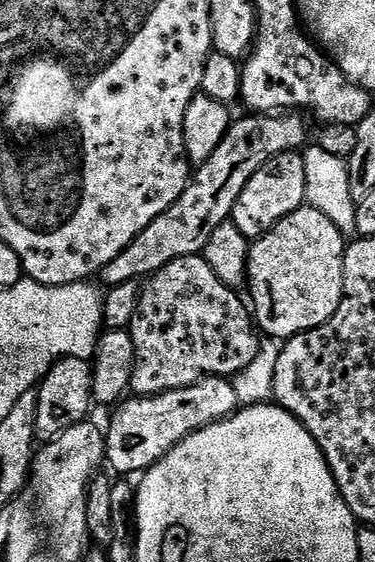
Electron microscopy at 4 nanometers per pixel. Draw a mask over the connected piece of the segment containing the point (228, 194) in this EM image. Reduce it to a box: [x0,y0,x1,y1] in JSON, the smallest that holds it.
[101,112,308,288]

